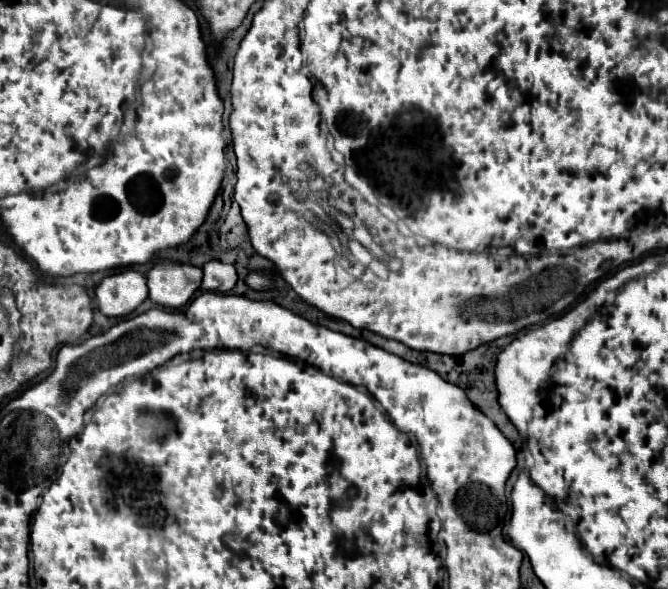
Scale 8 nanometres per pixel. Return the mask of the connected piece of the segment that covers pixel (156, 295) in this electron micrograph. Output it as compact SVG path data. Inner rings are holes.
M159 261L147 273L149 279L149 299L181 309L199 289L203 279L203 269L189 265L189 263L175 263L175 261Z

